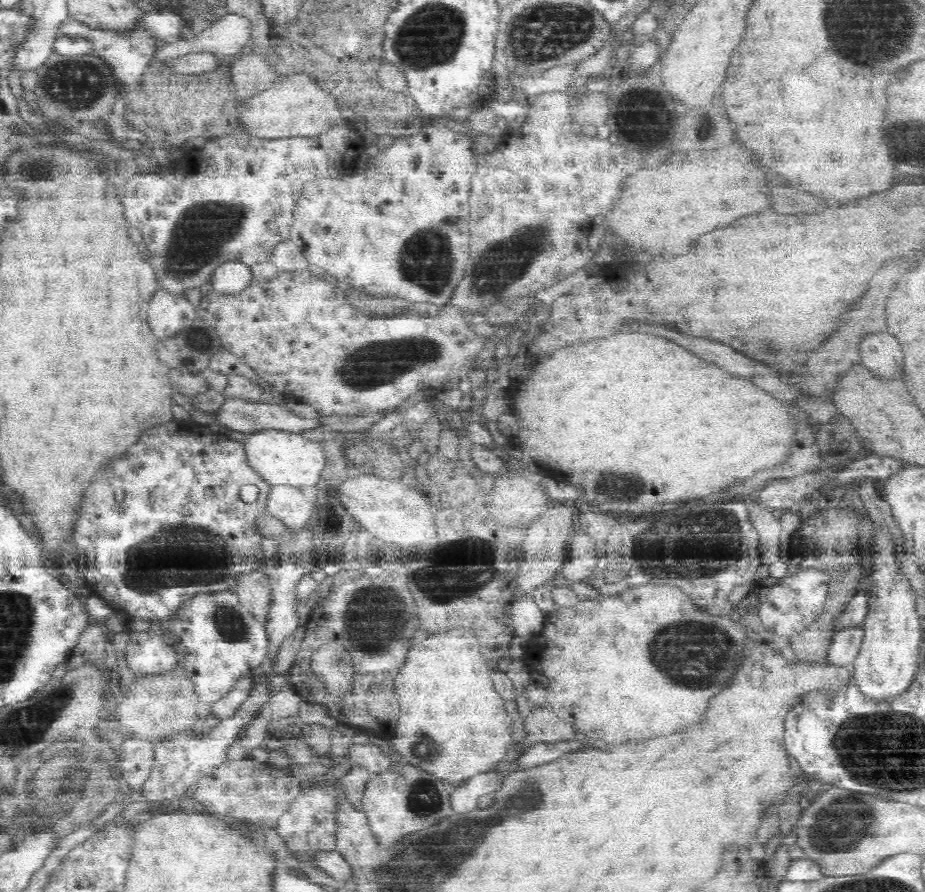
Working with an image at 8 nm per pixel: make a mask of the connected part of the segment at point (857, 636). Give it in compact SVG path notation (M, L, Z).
M846 628L835 634L828 644L826 663L833 666L851 666L860 651L863 628Z

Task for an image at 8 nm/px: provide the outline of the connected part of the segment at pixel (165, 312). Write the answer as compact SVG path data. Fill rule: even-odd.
M162 288L148 302L148 322L158 338L178 334L197 318L197 308L186 300L184 294L172 294Z

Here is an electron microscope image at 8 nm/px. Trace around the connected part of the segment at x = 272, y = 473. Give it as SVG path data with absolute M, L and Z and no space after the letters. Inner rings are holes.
M262 428L248 433L244 438L244 456L252 470L269 485L288 484L311 491L323 473L324 455L320 445L302 437L301 433L274 428Z

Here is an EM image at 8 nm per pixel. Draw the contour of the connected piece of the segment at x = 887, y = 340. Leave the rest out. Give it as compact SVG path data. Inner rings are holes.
M872 332L860 344L862 364L884 378L898 378L902 374L902 350L896 338L888 332Z

